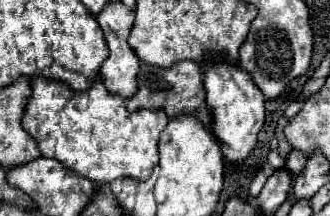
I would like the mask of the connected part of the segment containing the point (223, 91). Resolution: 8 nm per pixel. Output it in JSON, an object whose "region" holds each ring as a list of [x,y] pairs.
{"region":[[[216,63],[208,65],[204,71],[204,87],[206,87],[206,105],[212,111],[212,133],[222,143],[220,149],[228,163],[244,163],[248,155],[254,151],[258,143],[258,133],[264,127],[266,111],[264,111],[264,95],[252,83],[252,77],[240,69],[238,65]]]}

